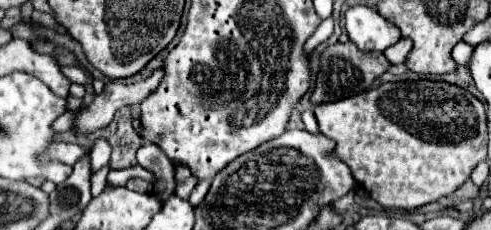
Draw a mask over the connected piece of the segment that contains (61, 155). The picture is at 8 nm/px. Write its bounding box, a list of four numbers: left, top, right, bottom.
[50,142,86,166]

